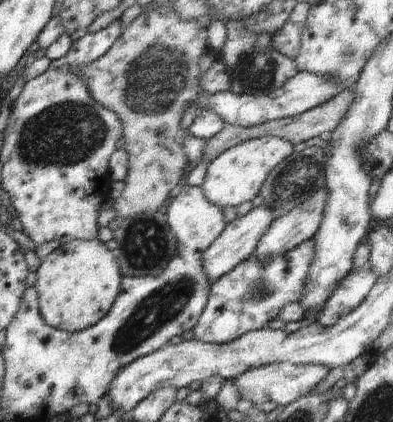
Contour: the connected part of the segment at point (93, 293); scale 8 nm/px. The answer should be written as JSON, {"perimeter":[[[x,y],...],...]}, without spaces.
{"perimeter":[[[97,238],[92,241],[77,239],[60,245],[43,258],[36,276],[34,287],[41,318],[54,329],[74,333],[97,324],[109,312],[119,294],[122,274],[115,252]]]}

